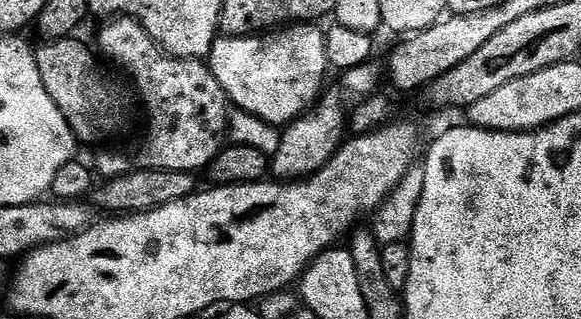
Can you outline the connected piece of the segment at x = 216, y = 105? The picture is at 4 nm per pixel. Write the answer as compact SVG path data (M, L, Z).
M118 16L108 20L99 33L98 52L116 61L131 76L139 97L143 100L143 109L147 112L147 138L143 141L143 150L137 161L140 169L160 169L161 171L185 171L198 174L206 170L229 141L229 95L217 83L210 64L206 60L181 59L171 57L158 43L131 17Z

